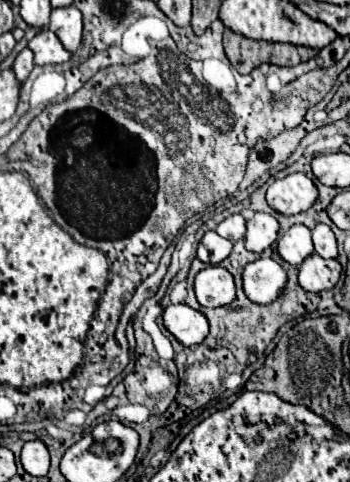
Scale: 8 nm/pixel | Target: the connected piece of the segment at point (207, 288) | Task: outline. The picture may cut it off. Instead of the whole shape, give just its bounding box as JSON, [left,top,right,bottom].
[195,265,235,307]

